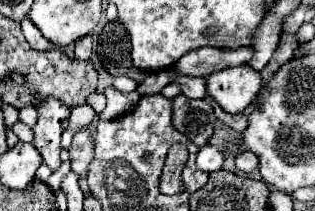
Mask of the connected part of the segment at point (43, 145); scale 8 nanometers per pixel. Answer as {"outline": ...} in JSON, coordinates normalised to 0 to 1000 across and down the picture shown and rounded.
{"outline":[[[149,469],[117,488],[117,592],[111,592],[111,659],[105,687],[117,697],[117,716],[137,744],[137,773],[149,773],[149,791],[181,801],[194,754],[187,754],[187,716],[194,716],[194,630],[200,630],[200,583],[219,555],[219,517],[181,479],[181,469]]]}

